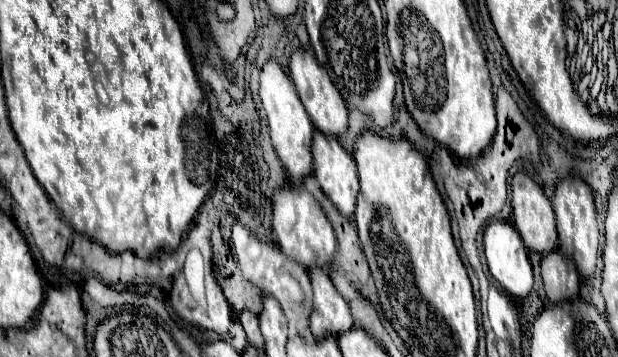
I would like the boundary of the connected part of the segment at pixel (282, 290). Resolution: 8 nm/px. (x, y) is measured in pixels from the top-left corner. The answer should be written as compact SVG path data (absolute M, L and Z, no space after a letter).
M235 225L233 227L233 251L235 251L235 259L237 265L243 273L243 277L253 283L263 295L275 297L287 317L287 321L291 323L293 331L299 337L307 335L307 327L309 327L309 313L313 309L313 291L311 291L311 279L309 273L295 265L293 261L289 261L281 249L277 249L271 243L259 241L251 231L247 231L243 225Z

